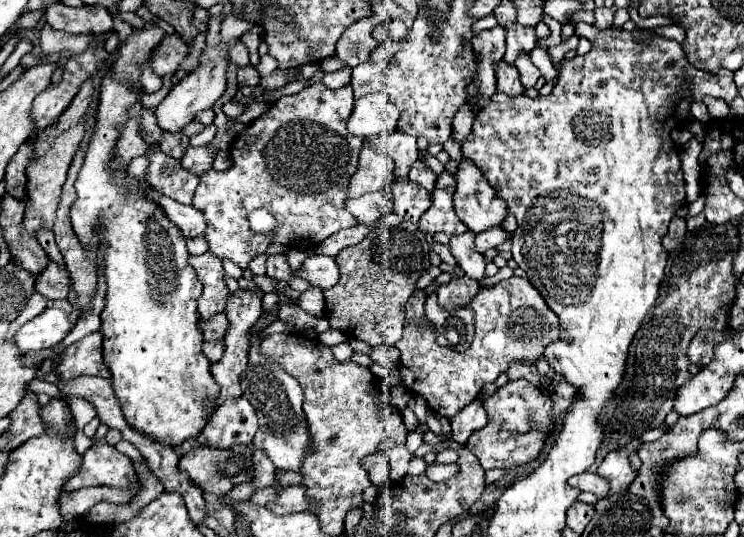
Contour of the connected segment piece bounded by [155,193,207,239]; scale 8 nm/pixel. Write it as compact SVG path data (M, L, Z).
M157 193L155 199L159 199L159 205L167 211L167 217L183 231L185 237L195 239L195 237L205 233L207 221L205 221L205 215L201 215L201 211L197 211L191 205L181 205L181 203L173 201L173 199L167 199L161 193Z

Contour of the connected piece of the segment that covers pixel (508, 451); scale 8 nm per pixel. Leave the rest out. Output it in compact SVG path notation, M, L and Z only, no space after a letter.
M509 381L505 387L497 389L497 393L483 401L489 421L481 431L475 431L475 435L471 435L471 439L467 441L467 449L477 455L485 469L509 469L513 465L527 463L539 455L545 437L553 429L549 401L549 393L553 391L553 387L555 383L547 387L547 391L535 391L535 387L527 387L527 383L523 381Z

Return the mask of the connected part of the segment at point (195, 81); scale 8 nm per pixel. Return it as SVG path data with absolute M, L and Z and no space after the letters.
M239 39L233 41L219 41L217 45L205 45L203 53L199 55L199 67L191 73L187 73L185 79L181 79L177 85L173 85L173 89L169 91L169 95L161 101L161 105L157 107L155 115L157 115L157 125L165 131L181 131L181 127L185 127L187 123L193 121L197 111L209 109L213 107L215 101L221 99L221 95L225 93L225 71L227 71L227 57L231 47L235 47Z

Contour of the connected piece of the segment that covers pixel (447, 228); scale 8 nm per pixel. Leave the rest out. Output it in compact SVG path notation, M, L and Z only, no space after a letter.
M449 173L439 175L435 191L431 193L433 207L431 211L425 211L419 221L419 229L423 233L433 235L437 231L443 231L447 235L461 235L467 231L467 227L463 227L463 223L455 215L453 193L455 193L455 175Z

